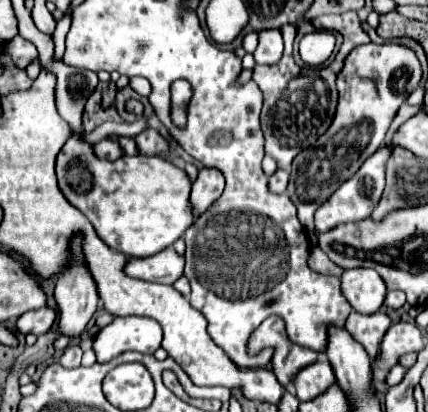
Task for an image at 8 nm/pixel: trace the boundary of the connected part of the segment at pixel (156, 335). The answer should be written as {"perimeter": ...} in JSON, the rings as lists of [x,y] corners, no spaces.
{"perimeter":[[[116,317],[94,337],[92,349],[98,363],[108,363],[124,351],[154,353],[162,343],[162,329],[148,317]]]}

